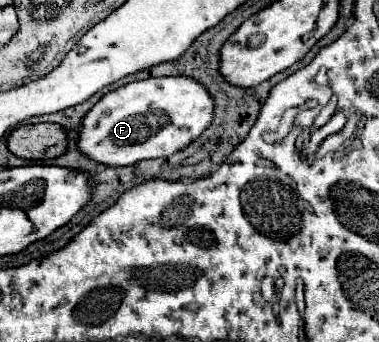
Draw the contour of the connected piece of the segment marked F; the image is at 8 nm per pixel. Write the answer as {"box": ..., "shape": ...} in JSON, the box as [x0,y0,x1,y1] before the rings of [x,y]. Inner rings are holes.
{"box":[79,77,215,165],"shape":[[[149,77],[109,91],[83,119],[79,149],[105,165],[133,165],[143,159],[171,157],[193,143],[211,123],[215,103],[203,83],[193,77]]]}

